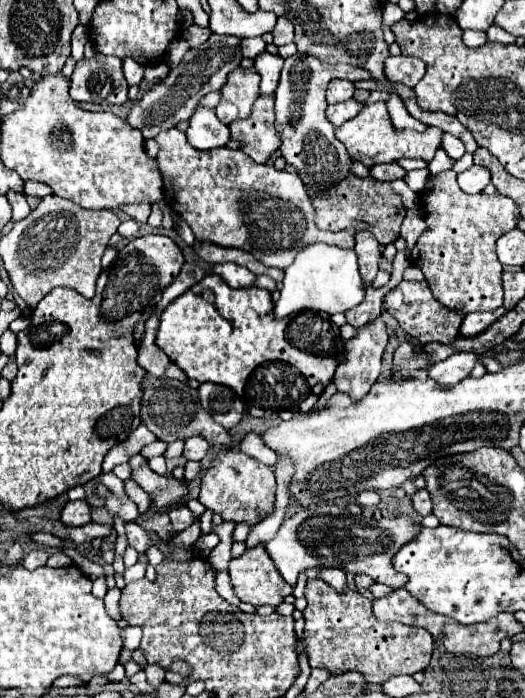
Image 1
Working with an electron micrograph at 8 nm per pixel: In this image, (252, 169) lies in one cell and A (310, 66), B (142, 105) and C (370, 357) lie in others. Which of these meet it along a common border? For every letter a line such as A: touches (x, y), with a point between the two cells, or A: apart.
A: touches (302, 182)
B: touches (164, 129)
C: apart

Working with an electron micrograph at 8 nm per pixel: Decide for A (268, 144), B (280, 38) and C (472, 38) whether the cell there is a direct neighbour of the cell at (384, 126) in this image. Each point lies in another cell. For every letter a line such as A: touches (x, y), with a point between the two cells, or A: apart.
A: apart
B: apart
C: apart

